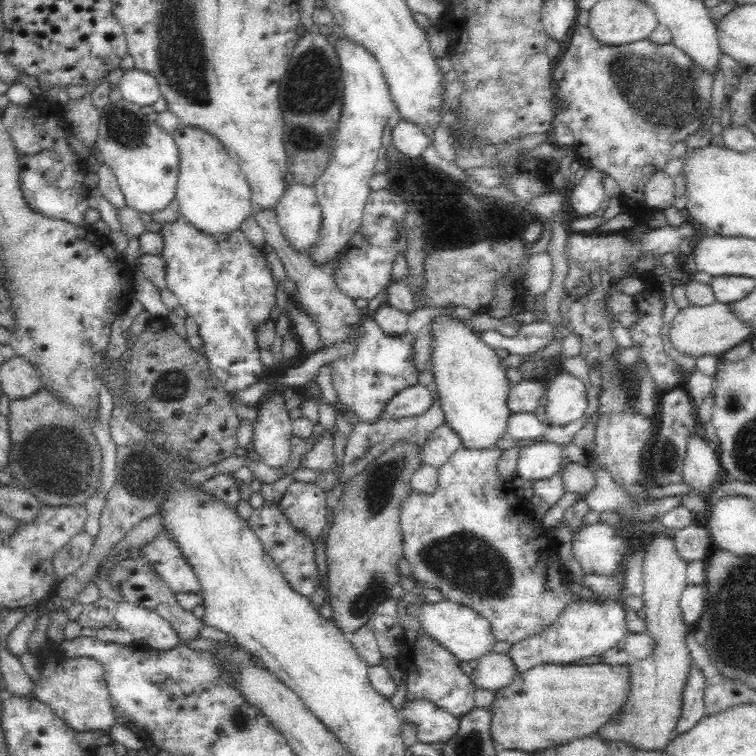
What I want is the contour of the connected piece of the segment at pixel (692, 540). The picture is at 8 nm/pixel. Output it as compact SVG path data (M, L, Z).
M696 522L673 531L672 539L678 556L687 563L704 560L713 545L707 527Z

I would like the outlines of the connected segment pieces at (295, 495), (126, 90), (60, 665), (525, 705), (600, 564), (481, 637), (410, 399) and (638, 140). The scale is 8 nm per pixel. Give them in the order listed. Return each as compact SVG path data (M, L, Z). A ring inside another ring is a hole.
M294 481L288 486L278 505L280 505L280 511L290 519L290 525L306 533L306 537L316 542L322 536L322 529L327 525L326 492L315 482Z
M136 67L124 71L116 87L122 99L140 107L151 106L161 97L158 80Z
M47 638L42 650L38 652L40 678L34 682L34 698L48 705L75 731L102 732L110 736L115 723L115 712L105 679L103 666L85 656L68 657L60 651L52 640ZM48 643L54 646L48 647Z
M595 661L571 665L539 664L526 672L517 673L510 684L495 690L491 710L491 737L497 746L528 753L561 745L576 736L596 733L608 719L620 710L629 691L629 665L610 666Z
M598 521L582 525L572 535L571 548L583 572L613 577L627 546L613 525Z
M440 600L436 603L420 603L416 605L415 614L430 637L442 643L459 661L476 660L483 654L492 651L495 643L490 623L476 609L450 600Z
M416 384L398 395L390 398L388 404L382 408L380 419L399 419L407 416L418 416L424 414L427 408L432 406L432 388Z
M576 23L561 54L554 62L551 77L555 97L569 103L566 111L556 112L554 123L562 122L572 130L572 148L580 160L614 178L620 187L619 198L623 210L636 220L637 225L646 224L653 213L643 201L646 183L654 173L662 171L663 166L672 160L669 158L669 152L674 146L670 142L672 134L709 112L713 84L711 74L700 68L699 64L671 42L660 44L644 39L620 46L608 46L594 38L588 25Z

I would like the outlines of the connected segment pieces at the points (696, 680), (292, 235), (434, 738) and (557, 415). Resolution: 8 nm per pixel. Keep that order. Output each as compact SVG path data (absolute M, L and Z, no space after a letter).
M693 661L682 692L682 712L675 728L675 735L692 730L707 715L704 706L704 687L705 678L702 669L696 665L696 661Z
M292 181L274 207L281 233L298 251L309 251L317 241L321 219L321 206L313 185Z
M423 698L412 702L404 700L399 716L402 718L402 724L413 722L416 725L418 741L430 744L448 742L458 732L458 724L460 724L457 716Z
M563 370L550 372L546 380L546 416L552 425L564 426L586 414L587 389L582 380Z

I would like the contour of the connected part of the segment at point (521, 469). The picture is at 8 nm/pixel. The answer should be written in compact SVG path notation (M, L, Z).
M551 441L532 442L521 448L517 459L517 476L534 481L560 474L562 459L560 445Z

